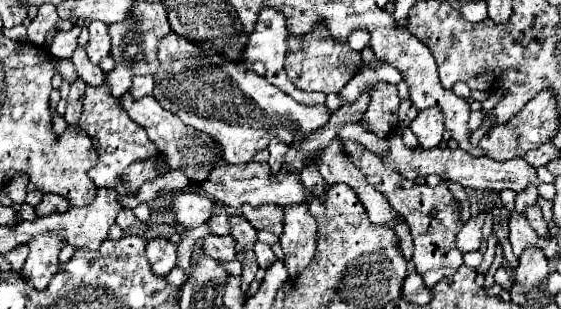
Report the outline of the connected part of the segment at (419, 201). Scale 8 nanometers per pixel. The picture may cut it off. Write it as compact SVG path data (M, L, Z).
M345 140L343 148L351 156L353 164L365 172L365 178L369 180L369 184L375 186L409 224L413 234L413 244L415 244L415 252L411 260L415 262L415 270L423 278L427 288L433 288L443 276L453 274L463 264L463 254L455 248L455 236L461 230L459 210L451 206L453 194L447 190L447 186L441 184L437 188L431 188L427 184L415 184L411 180L405 180L397 172L387 170L383 162L359 142Z

